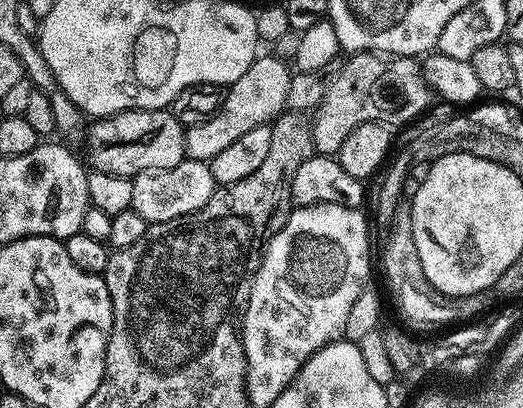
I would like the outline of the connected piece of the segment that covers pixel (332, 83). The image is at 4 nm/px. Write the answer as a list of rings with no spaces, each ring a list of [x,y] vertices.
[[[354,52],[342,62],[338,74],[329,79],[327,92],[312,114],[314,149],[319,155],[337,155],[340,144],[360,124],[383,122],[397,128],[431,109],[432,91],[414,58],[383,56],[377,52]]]

